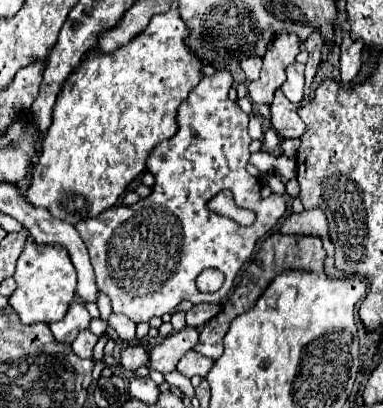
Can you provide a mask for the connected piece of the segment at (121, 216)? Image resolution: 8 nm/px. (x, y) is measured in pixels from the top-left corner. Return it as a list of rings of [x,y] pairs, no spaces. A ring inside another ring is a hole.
[[[217,71],[213,77],[203,77],[199,85],[189,93],[189,97],[179,105],[177,109],[179,129],[175,137],[157,145],[147,159],[147,171],[155,175],[153,193],[149,197],[129,207],[115,205],[111,209],[105,209],[101,215],[93,219],[85,219],[75,225],[93,259],[91,263],[95,269],[97,287],[101,293],[109,295],[113,313],[125,315],[131,321],[141,323],[141,321],[149,321],[151,317],[161,317],[165,313],[171,313],[183,299],[191,301],[193,305],[221,303],[227,297],[229,289],[233,287],[233,279],[237,277],[239,269],[251,259],[257,241],[263,239],[273,229],[273,225],[283,217],[287,209],[285,199],[281,195],[271,195],[263,199],[259,195],[261,189],[259,179],[251,177],[245,171],[249,161],[249,143],[251,143],[251,137],[247,135],[249,115],[235,101],[229,101],[227,93],[231,87],[233,87],[231,73]],[[223,189],[229,189],[233,193],[237,207],[245,207],[257,213],[255,225],[241,227],[233,219],[215,215],[207,209],[207,201]],[[213,265],[223,265],[225,283],[217,293],[199,293],[195,287],[195,279],[203,269]]]

